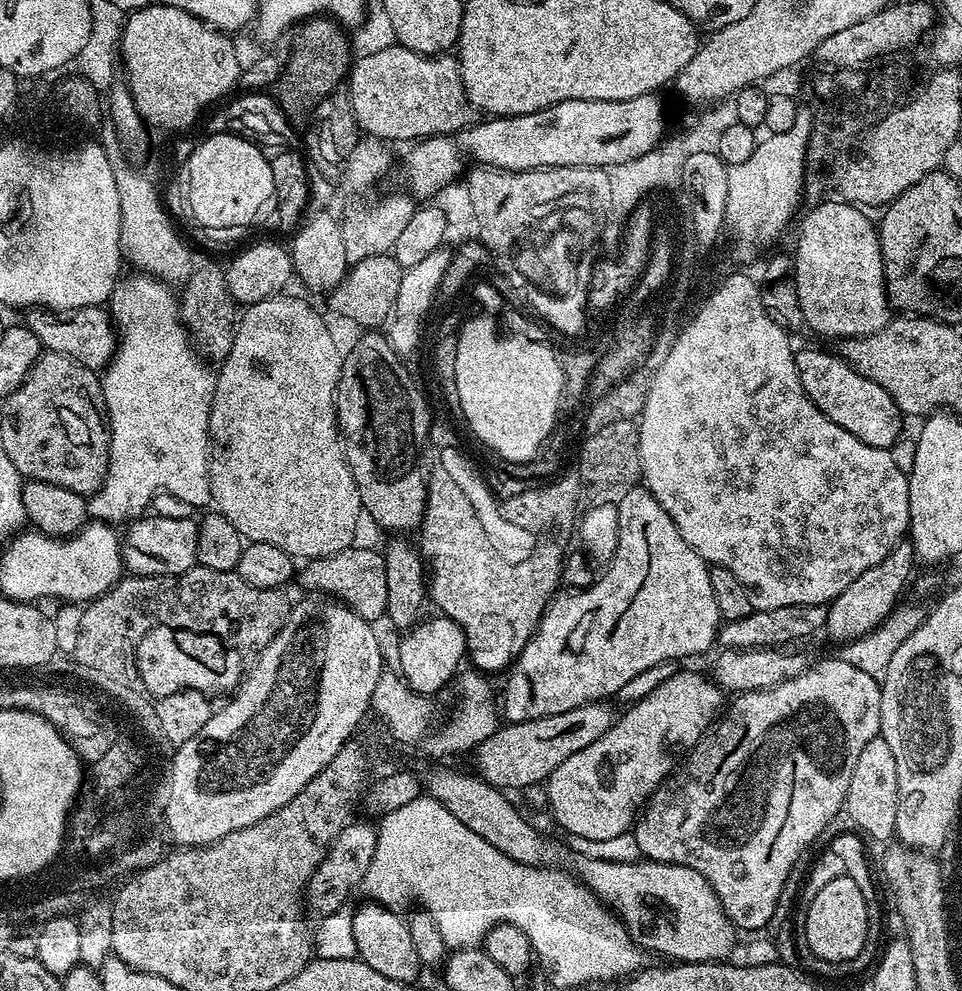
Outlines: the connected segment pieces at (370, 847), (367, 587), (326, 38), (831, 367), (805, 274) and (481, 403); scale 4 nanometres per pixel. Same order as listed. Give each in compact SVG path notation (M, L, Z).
M348 823L338 834L338 838L334 838L326 858L322 858L322 862L310 878L306 893L306 908L311 915L313 912L316 918L323 918L341 911L347 905L344 903L351 898L352 891L363 885L366 870L370 870L370 862L374 862L377 825L356 823Z
M353 546L342 550L338 554L330 554L329 556L319 556L317 560L309 560L303 565L304 569L299 569L298 580L304 583L305 593L319 594L329 598L335 598L342 604L347 604L353 608L362 619L369 622L376 622L376 619L383 617L387 613L386 606L386 566L384 565L384 557L379 551L376 552L372 548L359 548Z
M309 17L297 27L293 35L293 48L285 71L277 79L278 90L275 89L274 94L288 120L293 127L298 128L307 116L309 119L316 108L337 91L336 86L345 81L354 55L350 50L347 31L331 17Z
M804 348L796 352L802 390L806 390L810 402L814 402L814 406L818 406L818 410L822 410L830 422L838 422L842 430L850 430L850 434L866 442L866 446L891 449L892 443L900 436L902 421L902 413L894 398L890 398L890 394L886 394L878 382L870 382L870 378L858 374L858 370L849 366L843 356L832 352L823 352L820 348Z
M825 199L816 207L809 207L800 224L800 237L794 251L794 275L798 302L802 306L804 323L820 336L869 336L882 330L890 319L888 289L884 286L884 259L880 253L880 238L875 223L868 221L863 207L843 199Z
M492 314L470 318L468 316L460 325L454 345L457 350L457 366L454 372L459 373L461 400L473 427L489 444L504 453L504 456L516 459L530 456L540 443L541 437L548 432L549 424L553 423L553 409L556 407L561 379L561 373L557 372L556 366L561 359L557 353L552 353L546 345L539 344L536 340L527 340L527 335L524 334L507 340L505 336L493 331Z

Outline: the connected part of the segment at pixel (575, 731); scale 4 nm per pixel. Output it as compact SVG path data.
M597 702L566 710L566 714L550 714L546 718L534 718L517 724L505 723L476 745L475 775L501 790L528 788L531 784L543 785L548 776L554 774L554 770L562 766L566 758L570 758L570 754L586 750L590 742L598 742L598 738L610 730L614 722L611 707L611 703Z

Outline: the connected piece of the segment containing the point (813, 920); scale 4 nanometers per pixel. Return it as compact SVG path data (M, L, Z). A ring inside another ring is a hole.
M847 875L837 878L815 895L814 902L809 905L808 912L805 912L802 937L809 943L814 954L836 964L854 958L864 949L868 937L866 898L862 898L862 890L854 883L854 878Z

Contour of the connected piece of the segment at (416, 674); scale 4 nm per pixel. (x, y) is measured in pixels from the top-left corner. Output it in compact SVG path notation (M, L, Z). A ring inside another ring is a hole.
M443 614L437 617L432 620L425 619L415 628L409 629L400 642L399 673L408 687L420 695L434 696L453 675L454 678L459 673L458 668L467 655L462 628Z

